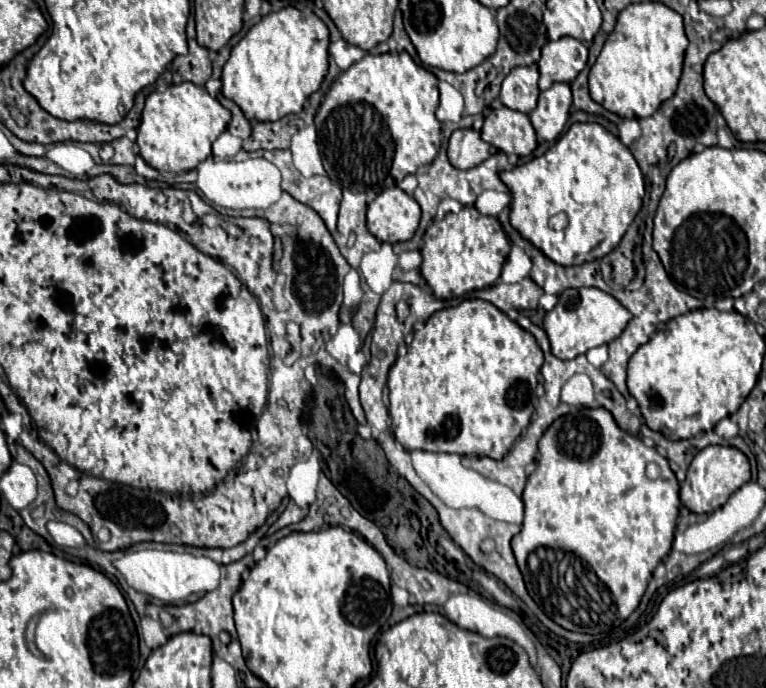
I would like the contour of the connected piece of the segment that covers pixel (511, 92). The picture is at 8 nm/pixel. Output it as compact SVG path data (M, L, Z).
M536 63L513 68L511 74L501 84L499 100L511 110L529 114L537 106L537 98L539 98L538 80L539 69Z

